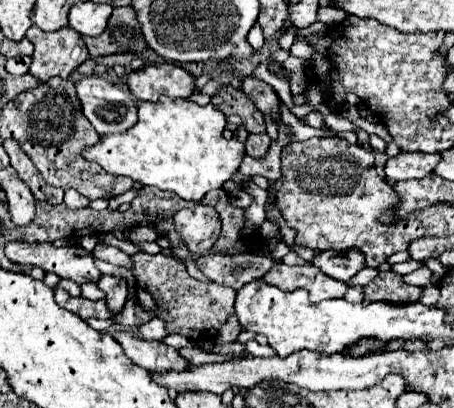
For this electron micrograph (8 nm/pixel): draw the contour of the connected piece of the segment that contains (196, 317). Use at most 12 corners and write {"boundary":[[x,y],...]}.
{"boundary":[[163,254],[133,258],[137,300],[169,334],[213,338],[235,290]]}

